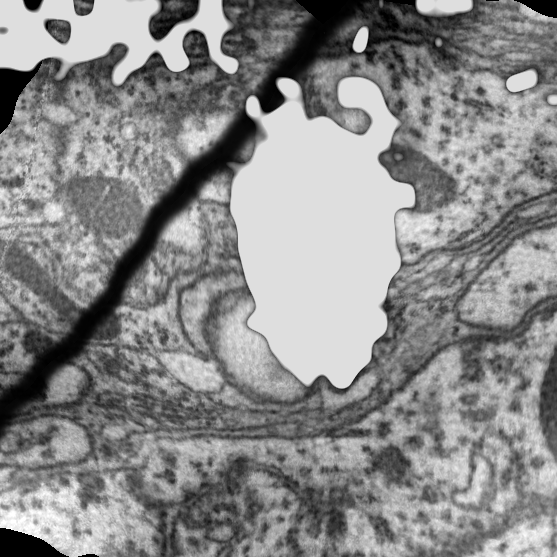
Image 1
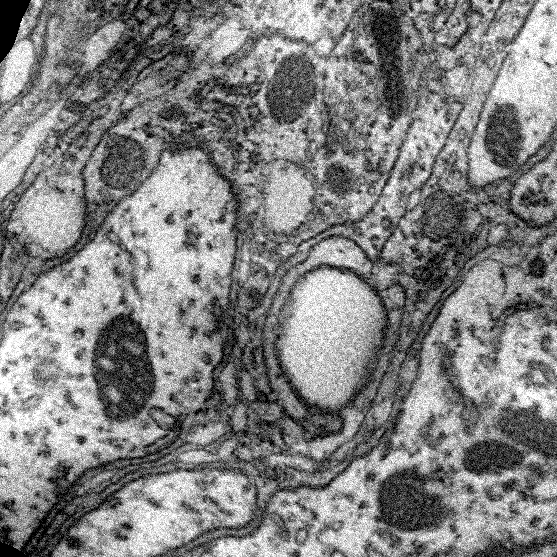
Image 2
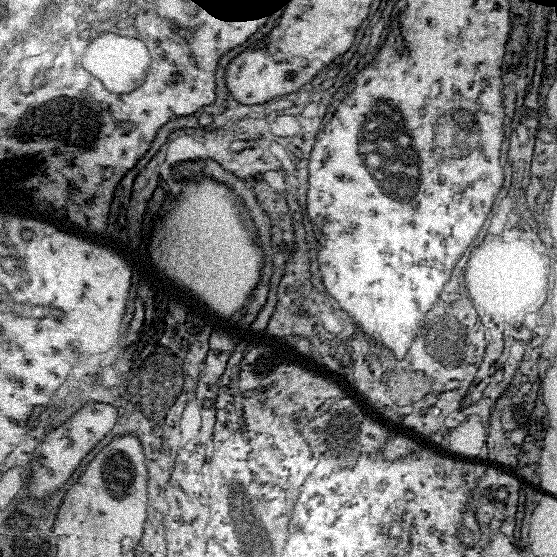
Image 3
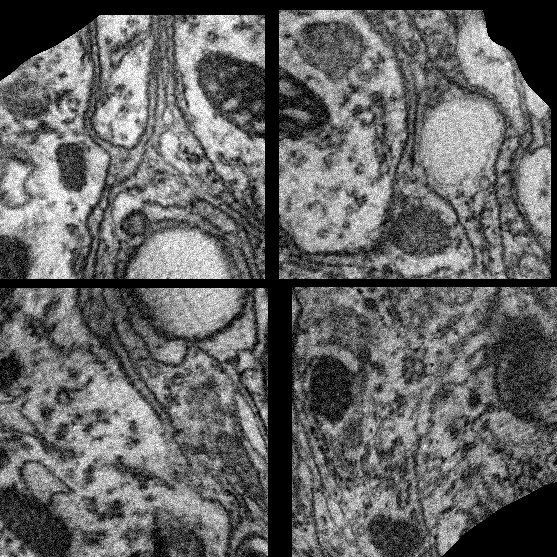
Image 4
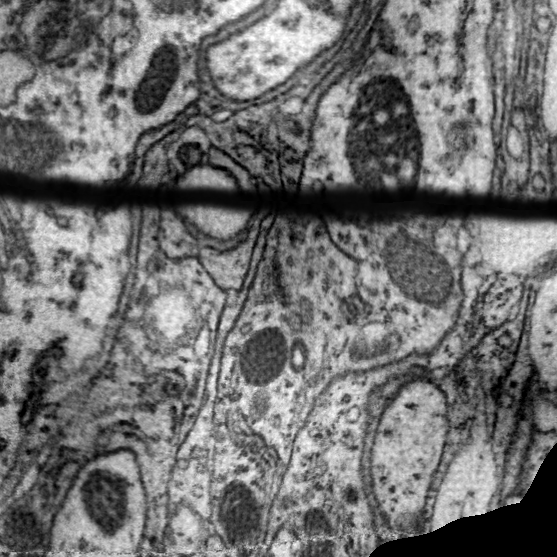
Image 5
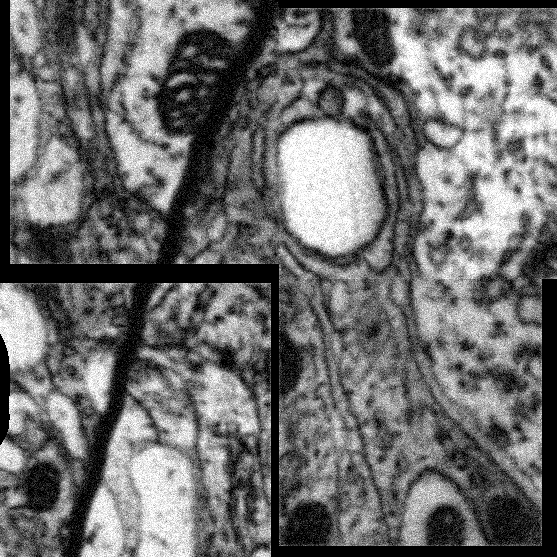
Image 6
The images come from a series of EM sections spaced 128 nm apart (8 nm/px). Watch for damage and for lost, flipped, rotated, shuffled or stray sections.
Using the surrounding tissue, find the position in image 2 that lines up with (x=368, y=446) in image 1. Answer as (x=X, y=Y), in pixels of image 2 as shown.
(x=388, y=466)

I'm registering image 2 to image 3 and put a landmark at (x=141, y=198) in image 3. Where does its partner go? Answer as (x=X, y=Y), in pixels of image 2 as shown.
(x=372, y=413)

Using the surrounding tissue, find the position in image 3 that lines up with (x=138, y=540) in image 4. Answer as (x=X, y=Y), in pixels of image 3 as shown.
(x=33, y=399)

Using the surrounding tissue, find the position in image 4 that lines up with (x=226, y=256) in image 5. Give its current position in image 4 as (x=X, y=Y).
(x=222, y=327)

